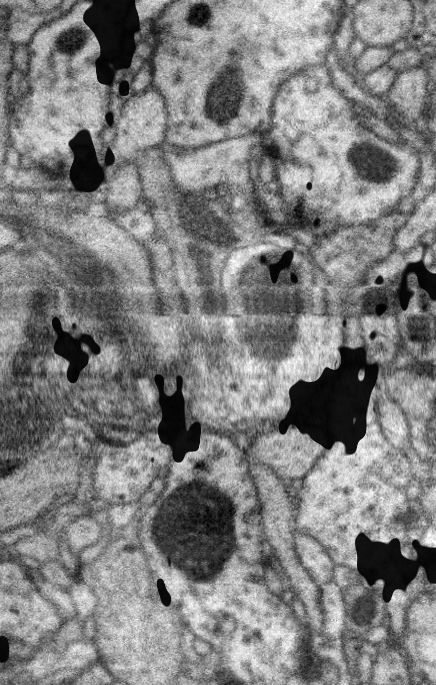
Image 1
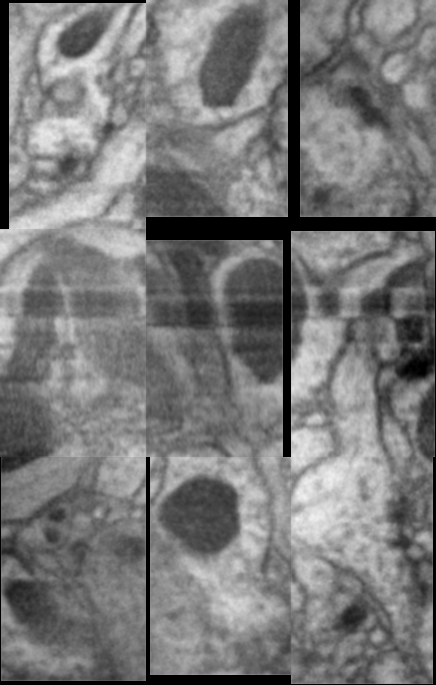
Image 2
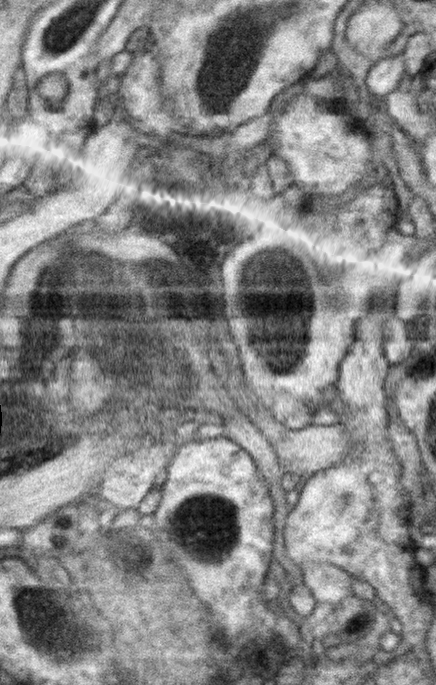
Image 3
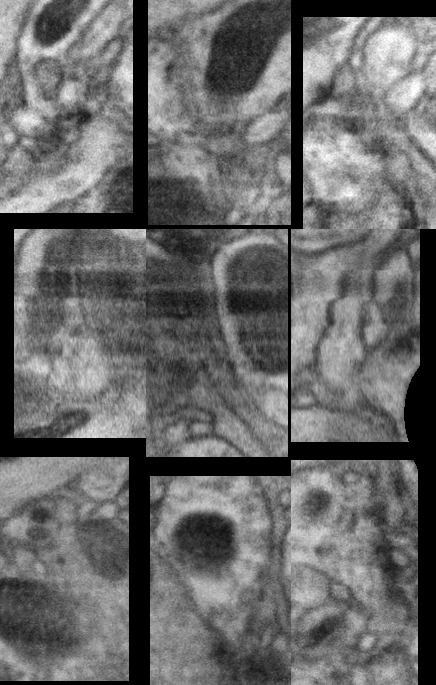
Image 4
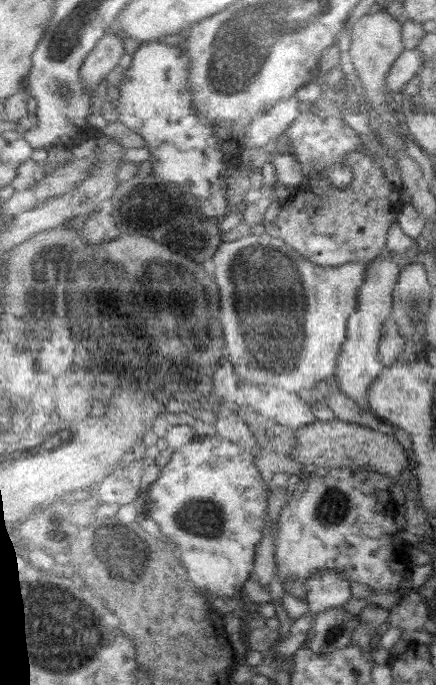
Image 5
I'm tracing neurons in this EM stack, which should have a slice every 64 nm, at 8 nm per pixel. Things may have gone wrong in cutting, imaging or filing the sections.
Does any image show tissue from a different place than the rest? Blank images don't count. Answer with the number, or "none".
none

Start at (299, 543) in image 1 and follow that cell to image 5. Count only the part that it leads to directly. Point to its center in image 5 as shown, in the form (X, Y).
(327, 590)

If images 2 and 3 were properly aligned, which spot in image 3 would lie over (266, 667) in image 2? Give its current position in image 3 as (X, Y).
(268, 680)

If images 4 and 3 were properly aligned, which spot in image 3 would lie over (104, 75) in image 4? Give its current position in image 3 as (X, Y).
(111, 87)

